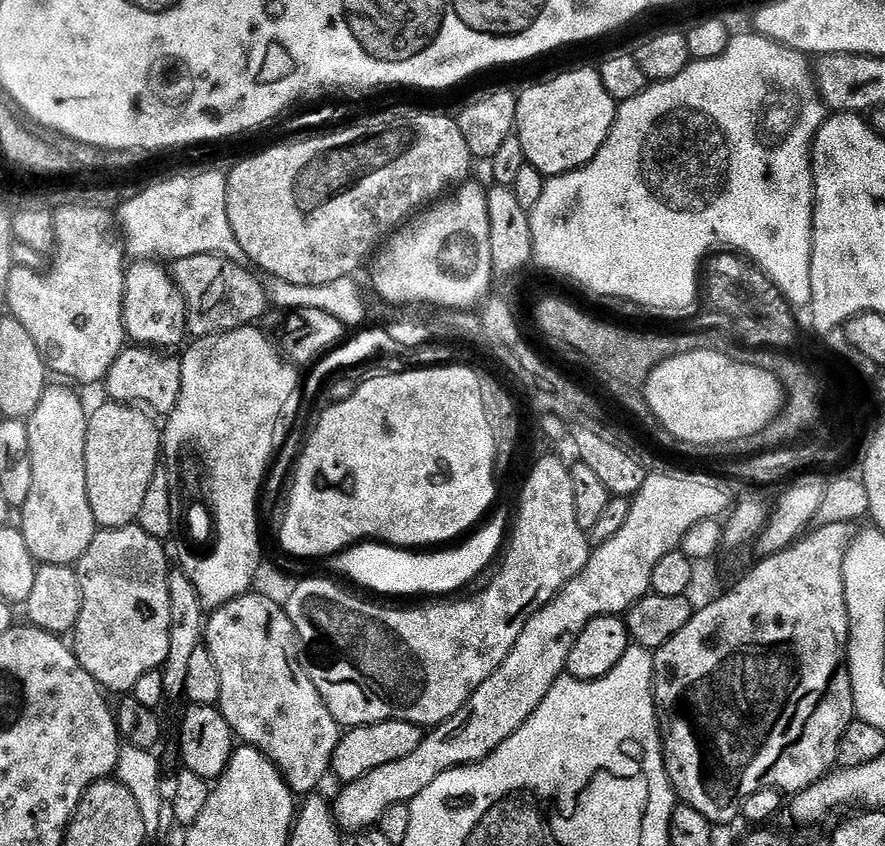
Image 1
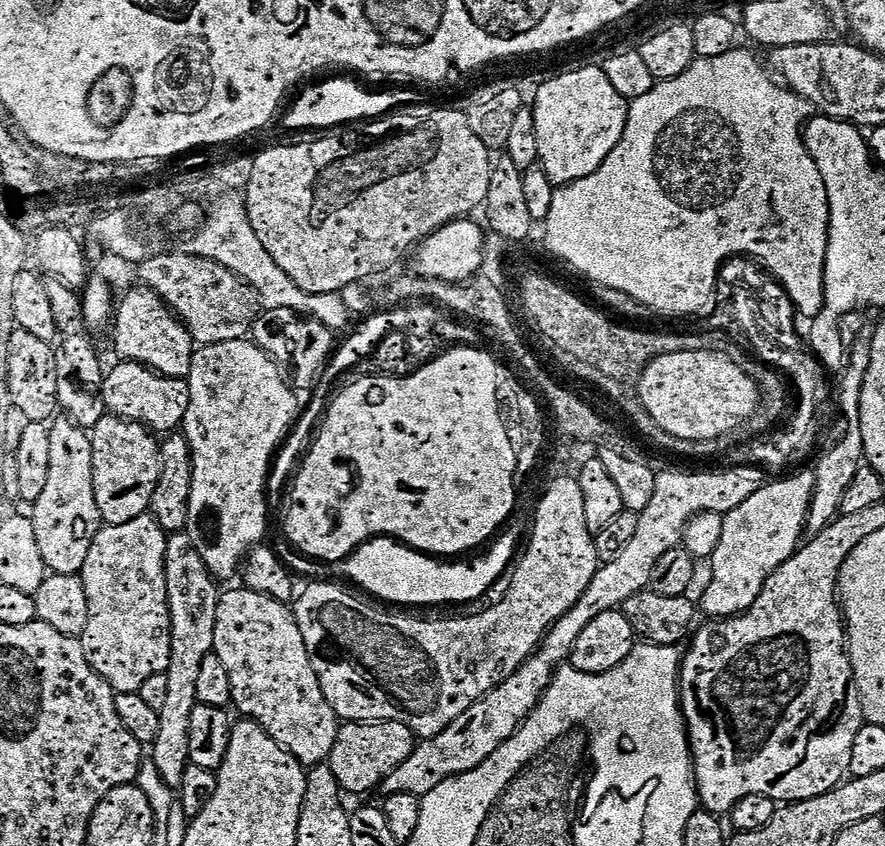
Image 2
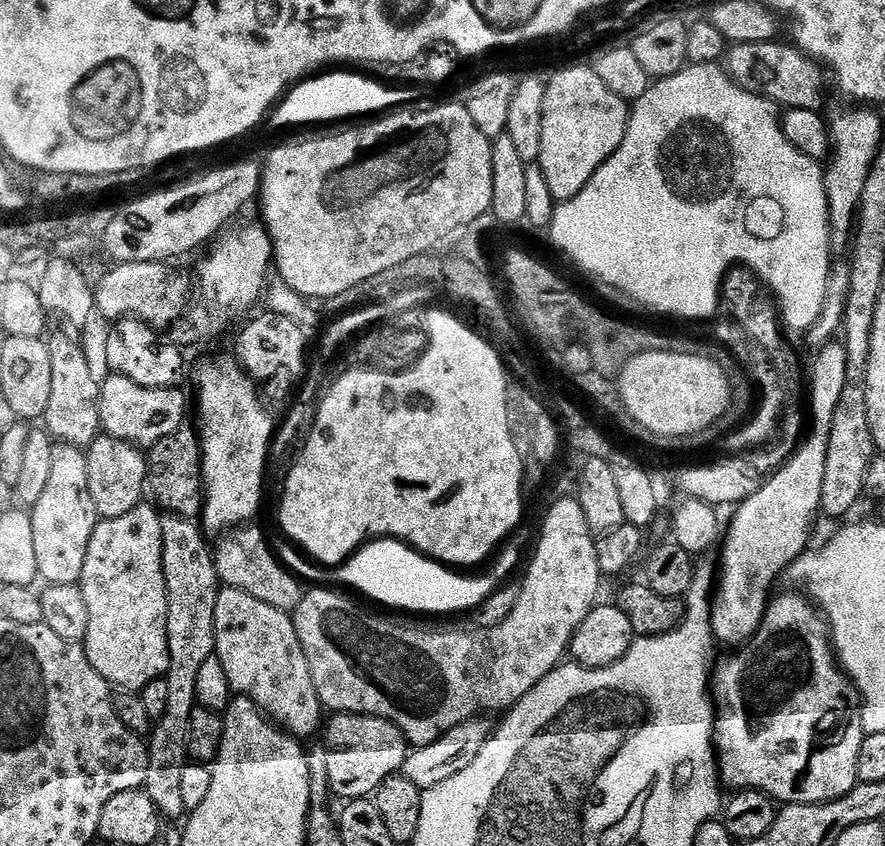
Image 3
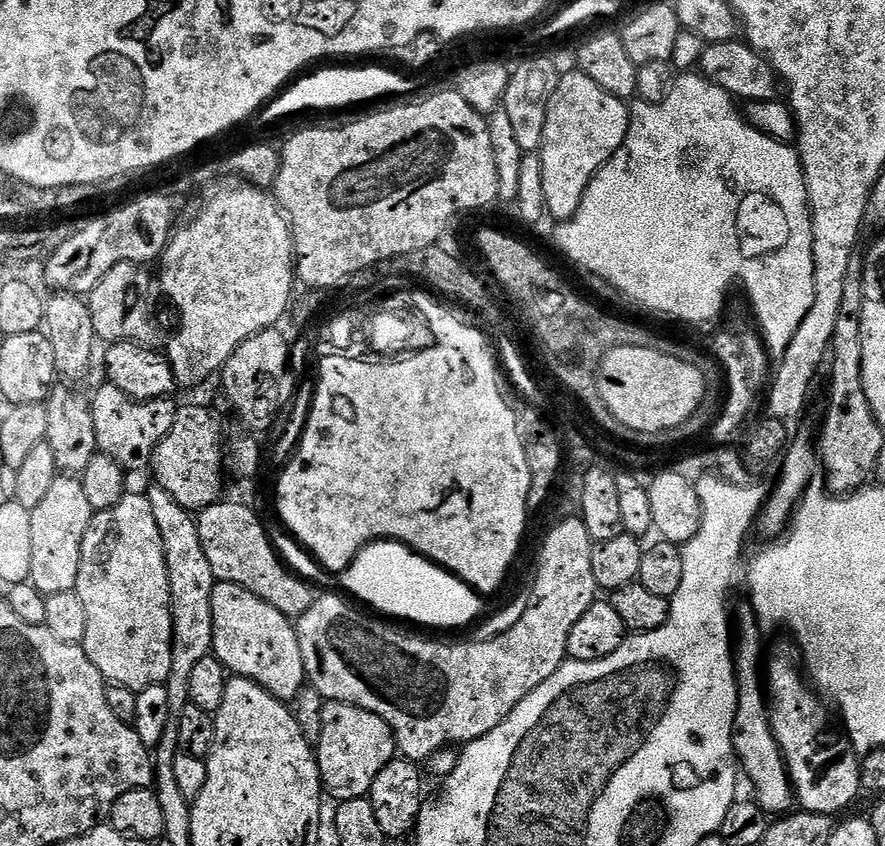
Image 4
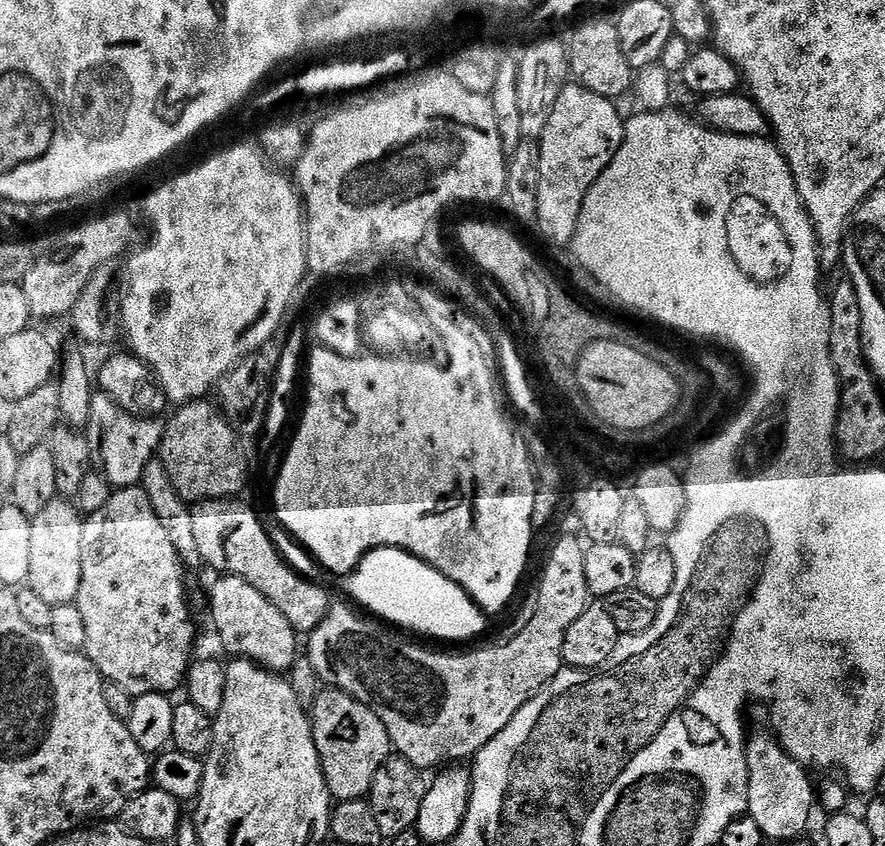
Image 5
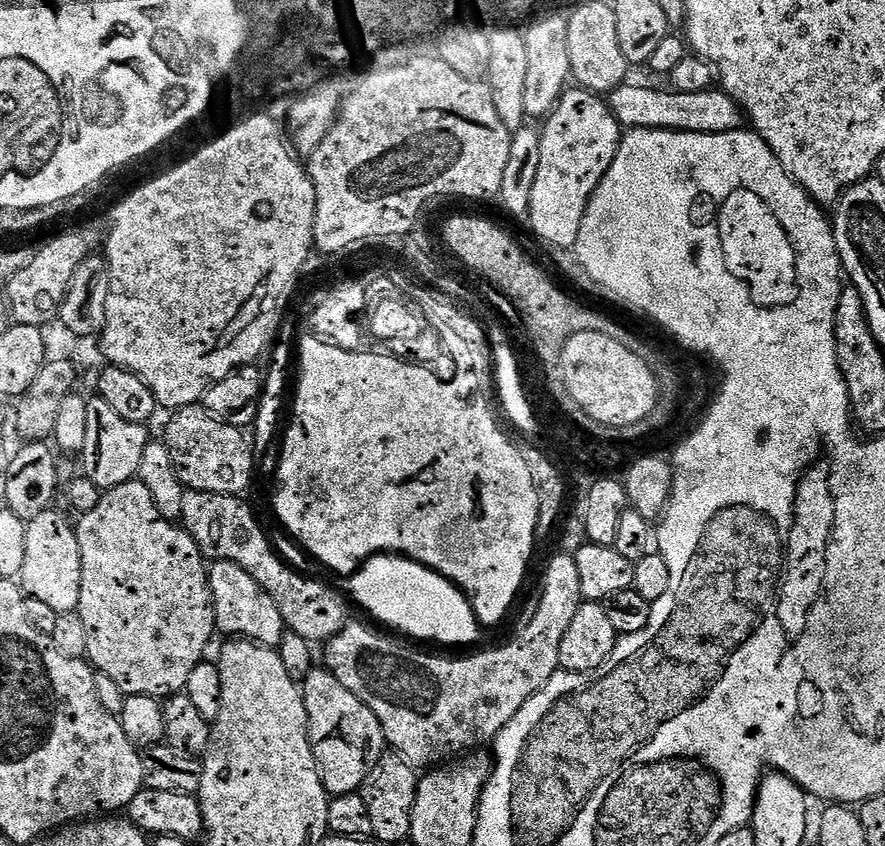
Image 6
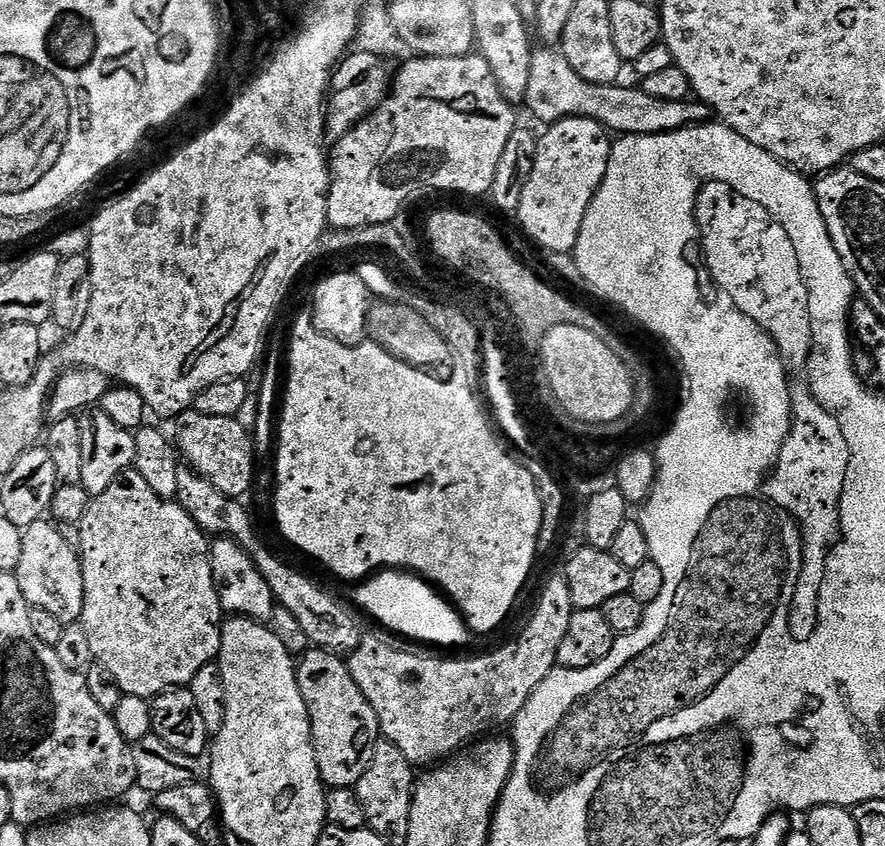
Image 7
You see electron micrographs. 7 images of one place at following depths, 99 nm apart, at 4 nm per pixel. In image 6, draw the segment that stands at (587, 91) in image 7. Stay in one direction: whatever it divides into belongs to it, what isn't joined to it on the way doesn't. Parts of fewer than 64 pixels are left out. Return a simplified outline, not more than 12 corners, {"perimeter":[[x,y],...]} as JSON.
{"perimeter":[[621,84],[609,108],[625,129],[743,129],[723,89],[693,94]]}

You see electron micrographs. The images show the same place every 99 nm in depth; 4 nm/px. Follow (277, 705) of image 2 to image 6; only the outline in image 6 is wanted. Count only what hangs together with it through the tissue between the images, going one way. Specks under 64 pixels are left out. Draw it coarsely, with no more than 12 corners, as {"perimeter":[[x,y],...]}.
{"perimeter":[[215,561],[208,570],[216,627],[279,649],[286,631],[254,578]]}

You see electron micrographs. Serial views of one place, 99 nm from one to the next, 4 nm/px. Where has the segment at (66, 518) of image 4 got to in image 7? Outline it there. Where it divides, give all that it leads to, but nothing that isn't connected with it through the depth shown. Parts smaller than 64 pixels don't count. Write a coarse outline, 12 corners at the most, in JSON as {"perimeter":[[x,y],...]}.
{"perimeter":[[47,519],[23,529],[14,573],[34,608],[79,621],[77,549]]}

